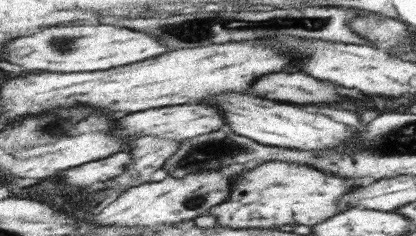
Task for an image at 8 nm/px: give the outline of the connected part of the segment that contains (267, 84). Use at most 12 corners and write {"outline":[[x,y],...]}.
{"outline":[[309,74],[265,76],[253,90],[269,100],[331,104],[331,82]]}

